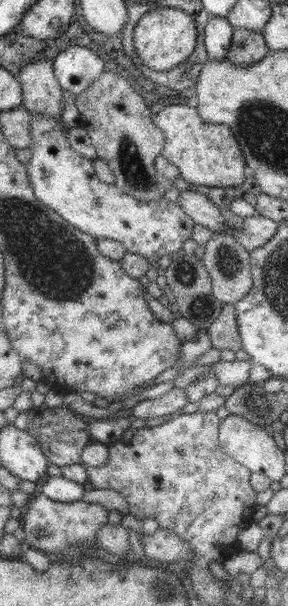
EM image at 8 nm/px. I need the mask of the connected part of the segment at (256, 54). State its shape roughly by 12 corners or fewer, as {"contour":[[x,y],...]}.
{"contour":[[234,28],[226,59],[256,65],[270,53],[260,31]]}

